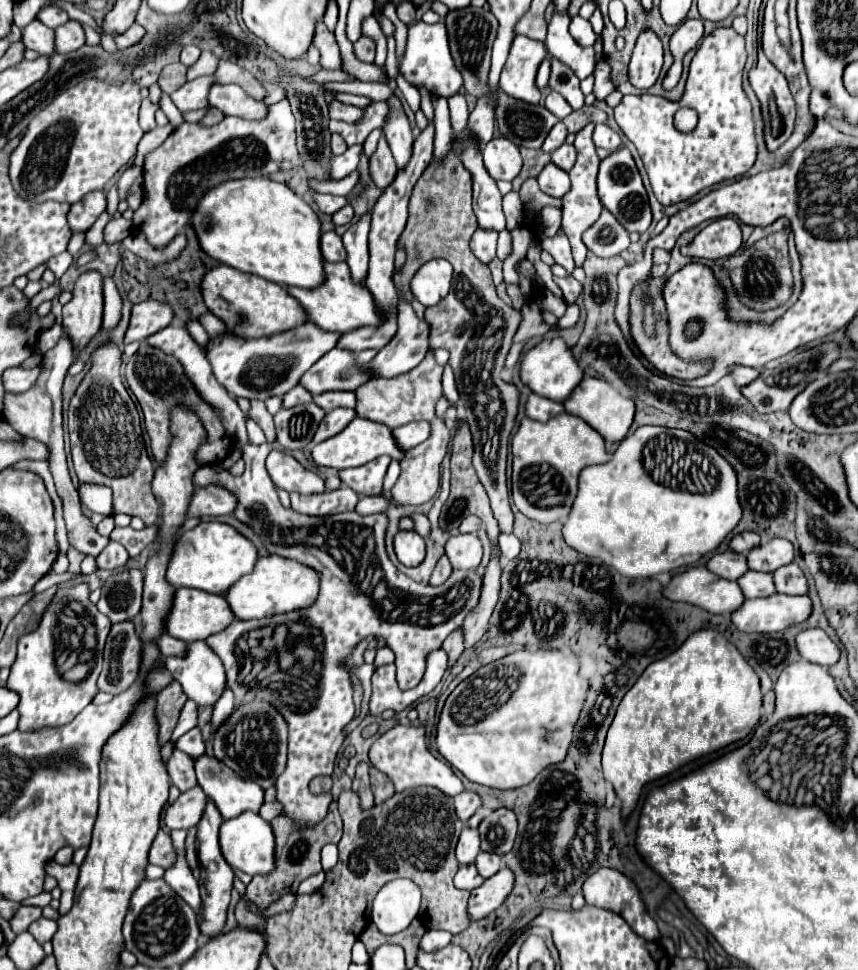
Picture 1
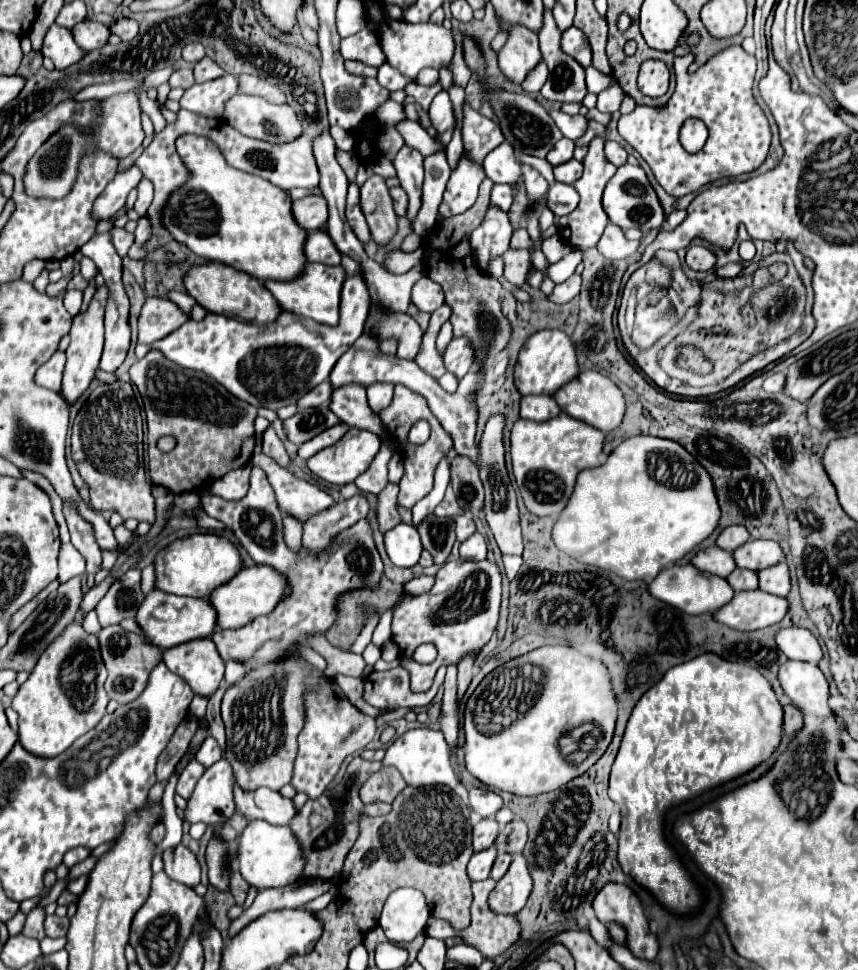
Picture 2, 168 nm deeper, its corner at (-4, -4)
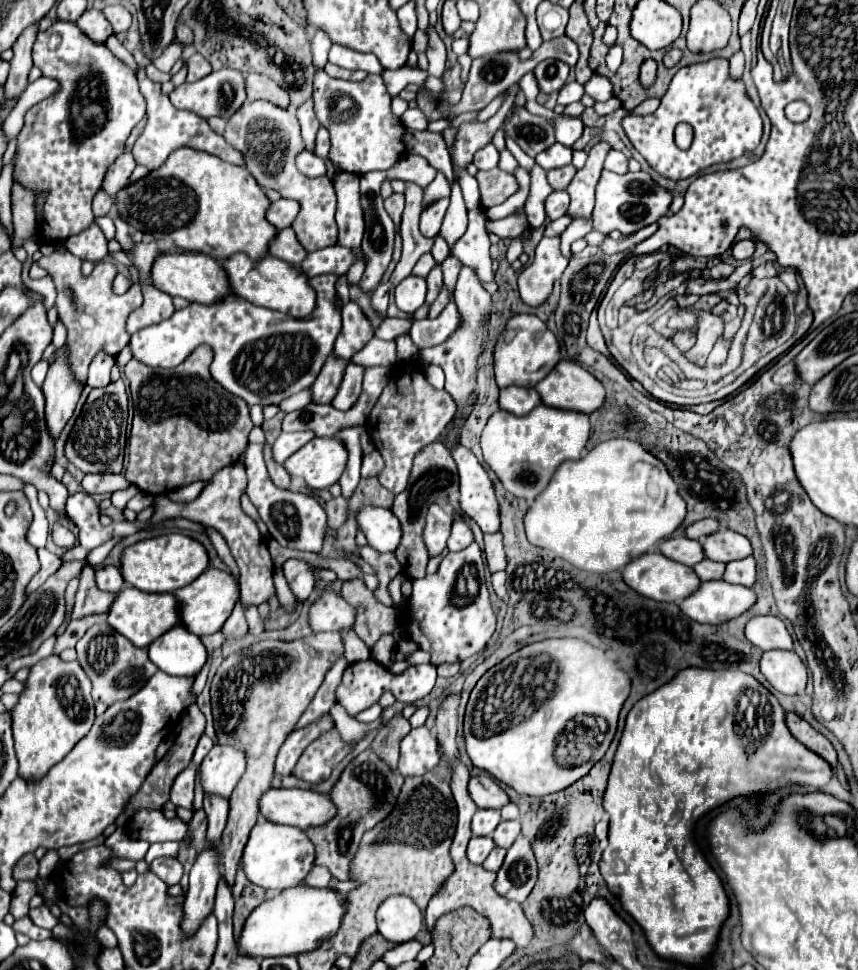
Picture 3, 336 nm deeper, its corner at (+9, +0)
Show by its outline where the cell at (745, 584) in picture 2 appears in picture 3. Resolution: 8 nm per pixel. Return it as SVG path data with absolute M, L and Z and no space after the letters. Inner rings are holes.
M702 560L700 564L696 564L694 566L694 572L700 576L700 580L722 580L722 576L724 576L724 564L720 564L720 562L714 562L714 560Z

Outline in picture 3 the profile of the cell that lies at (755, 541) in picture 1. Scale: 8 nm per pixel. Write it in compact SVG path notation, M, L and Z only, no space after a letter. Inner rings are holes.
M706 518L706 520L700 520L696 524L692 524L690 528L686 528L686 536L692 538L692 540L706 540L710 534L718 532L720 530L720 524L714 520L714 518Z

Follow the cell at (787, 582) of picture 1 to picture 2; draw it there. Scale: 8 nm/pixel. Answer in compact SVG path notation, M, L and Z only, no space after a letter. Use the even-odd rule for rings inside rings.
M775 564L773 568L765 568L757 572L759 576L759 590L775 594L775 596L787 596L789 594L789 570L787 564Z

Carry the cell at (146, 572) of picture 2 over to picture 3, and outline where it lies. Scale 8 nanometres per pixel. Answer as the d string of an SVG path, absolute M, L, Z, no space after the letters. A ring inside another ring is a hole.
M84 564L80 576L78 576L78 592L76 592L76 604L72 610L72 618L80 618L94 612L108 612L112 602L116 600L116 592L104 592L96 586L94 580L96 568L90 564Z

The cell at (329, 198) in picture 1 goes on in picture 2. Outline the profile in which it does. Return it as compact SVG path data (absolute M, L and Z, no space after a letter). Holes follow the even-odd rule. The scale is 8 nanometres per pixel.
M305 196L293 202L293 218L303 230L317 230L327 222L329 212L323 196Z

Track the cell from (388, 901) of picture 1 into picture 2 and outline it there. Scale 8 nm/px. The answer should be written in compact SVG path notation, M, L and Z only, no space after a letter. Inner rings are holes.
M399 888L387 898L379 924L391 942L407 944L425 930L427 918L429 908L421 890Z

